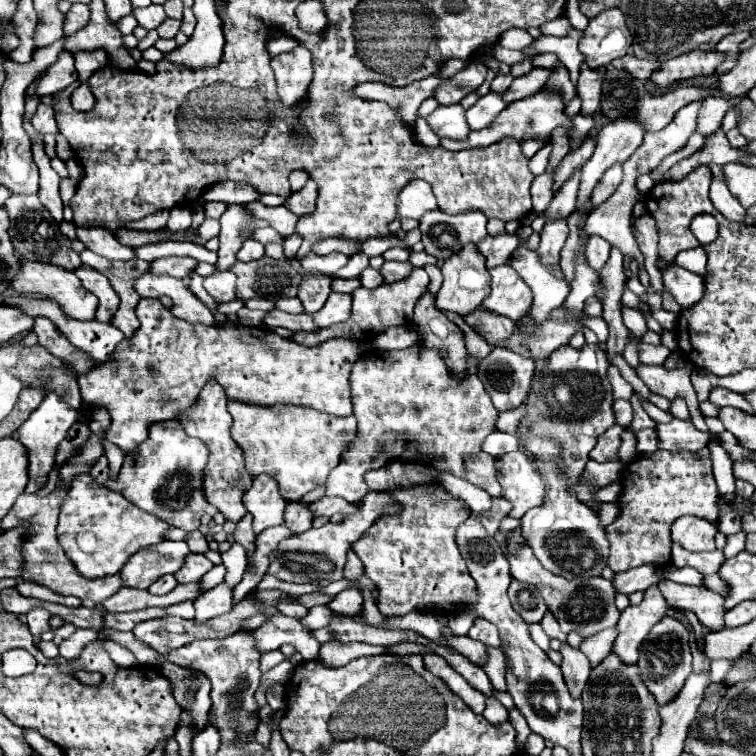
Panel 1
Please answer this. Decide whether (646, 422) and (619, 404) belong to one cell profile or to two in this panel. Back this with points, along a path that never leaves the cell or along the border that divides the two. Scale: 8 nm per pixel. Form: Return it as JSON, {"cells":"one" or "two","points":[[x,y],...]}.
{"cells":"two","points":[[628,430],[630,424],[632,423],[632,420],[634,419],[634,409],[632,408],[632,403],[629,400]]}

